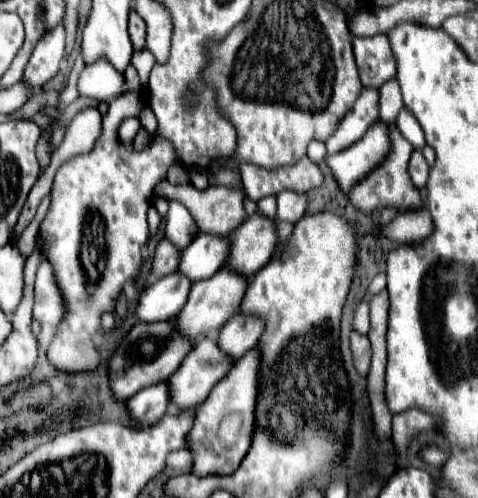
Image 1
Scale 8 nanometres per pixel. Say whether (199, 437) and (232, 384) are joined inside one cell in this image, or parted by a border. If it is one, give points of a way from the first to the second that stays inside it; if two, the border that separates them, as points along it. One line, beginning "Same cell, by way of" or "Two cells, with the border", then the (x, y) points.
Same cell, by way of (204, 440)

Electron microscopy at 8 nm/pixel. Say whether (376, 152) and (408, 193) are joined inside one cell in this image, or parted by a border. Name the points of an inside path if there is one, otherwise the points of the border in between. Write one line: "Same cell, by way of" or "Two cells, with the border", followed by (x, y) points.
Two cells, with the border (362, 179), (366, 178), (373, 170), (376, 170), (382, 162), (386, 161), (387, 155), (390, 155), (390, 152), (393, 150), (392, 130)

